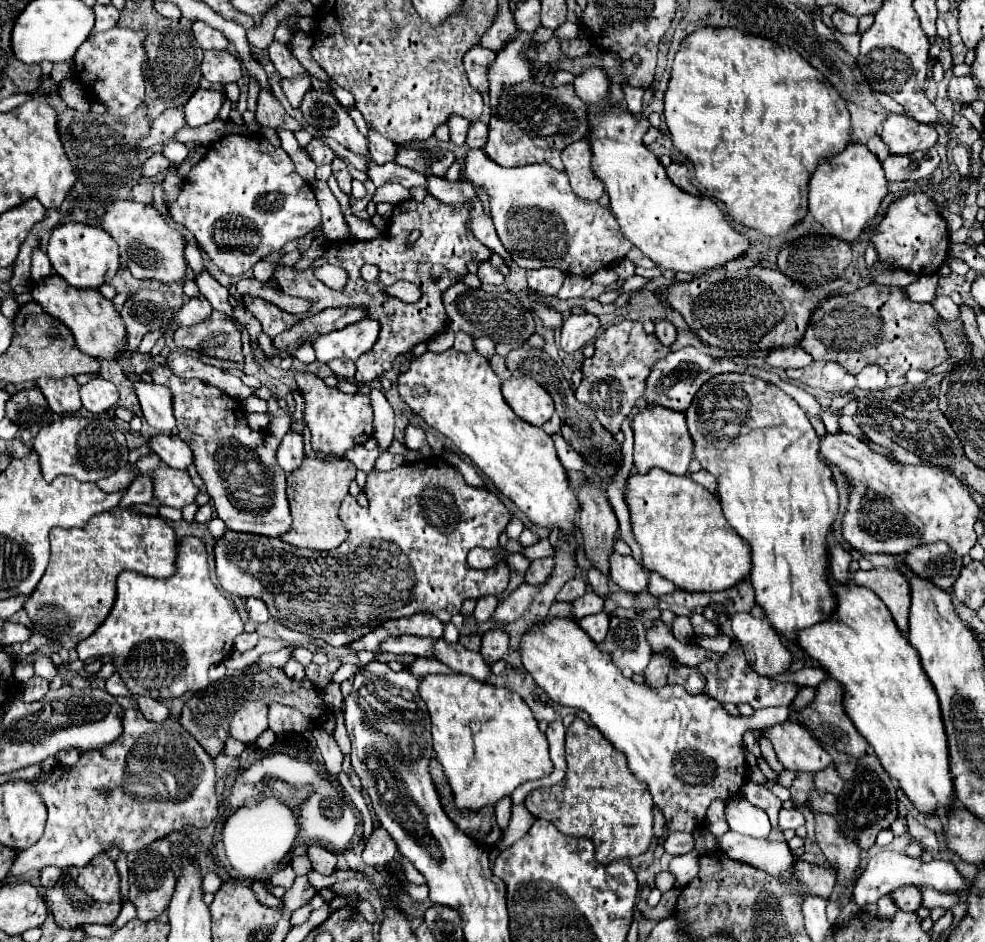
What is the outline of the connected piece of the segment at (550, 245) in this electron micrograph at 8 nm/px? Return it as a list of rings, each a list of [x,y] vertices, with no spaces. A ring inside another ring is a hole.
[[[471,149],[463,157],[463,181],[487,191],[493,225],[505,249],[513,255],[513,261],[523,269],[539,269],[539,267],[555,267],[563,273],[571,275],[593,275],[597,269],[611,265],[613,261],[625,257],[633,247],[629,239],[619,231],[619,223],[615,223],[615,215],[609,209],[603,209],[599,203],[589,203],[573,195],[567,175],[563,171],[555,171],[551,165],[525,165],[515,169],[505,169],[491,161],[483,149]]]

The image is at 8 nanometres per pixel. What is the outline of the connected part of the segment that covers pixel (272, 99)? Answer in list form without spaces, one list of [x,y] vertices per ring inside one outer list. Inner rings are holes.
[[[259,91],[259,97],[257,97],[257,111],[255,111],[255,117],[259,121],[261,127],[283,127],[283,129],[289,129],[289,131],[297,131],[301,129],[301,123],[291,119],[285,109],[281,107],[279,99],[271,93],[271,91]]]

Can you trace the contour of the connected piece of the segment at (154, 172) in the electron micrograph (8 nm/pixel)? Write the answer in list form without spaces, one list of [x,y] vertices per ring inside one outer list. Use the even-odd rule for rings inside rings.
[[[153,153],[145,163],[143,163],[143,175],[145,177],[159,177],[169,171],[169,161],[161,153]]]

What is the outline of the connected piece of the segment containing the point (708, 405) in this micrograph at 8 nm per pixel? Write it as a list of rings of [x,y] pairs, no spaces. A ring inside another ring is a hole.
[[[723,373],[717,375],[715,379],[709,379],[701,389],[699,395],[695,395],[695,403],[691,403],[691,407],[685,411],[687,417],[687,429],[689,435],[693,439],[695,445],[695,459],[701,463],[703,469],[707,469],[711,475],[715,475],[717,479],[717,495],[725,513],[725,519],[729,521],[729,525],[751,545],[753,551],[753,567],[751,567],[751,585],[755,589],[755,603],[763,609],[765,617],[769,619],[771,627],[783,635],[789,643],[797,645],[797,633],[801,629],[811,627],[813,623],[821,623],[825,619],[829,619],[829,615],[835,611],[837,607],[837,599],[835,599],[835,591],[831,585],[831,575],[829,575],[829,543],[827,543],[827,535],[833,529],[833,523],[837,519],[839,513],[839,499],[837,499],[837,485],[833,479],[833,473],[829,469],[829,465],[825,461],[819,459],[819,437],[813,429],[813,425],[809,423],[805,411],[797,405],[795,399],[791,399],[789,395],[785,395],[779,387],[765,383],[759,377],[751,377],[751,375],[741,375],[741,373]],[[729,431],[751,431],[747,435],[737,435],[729,439]]]

